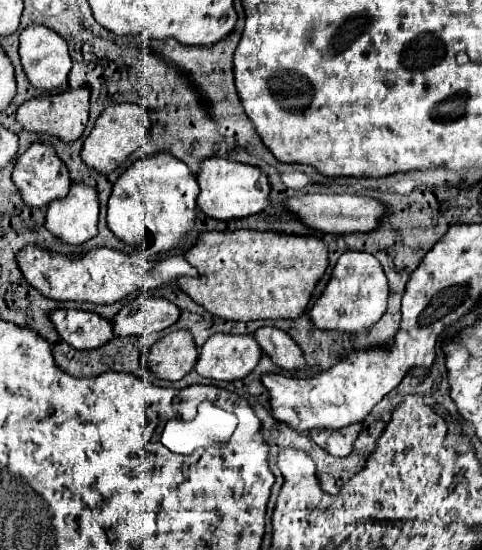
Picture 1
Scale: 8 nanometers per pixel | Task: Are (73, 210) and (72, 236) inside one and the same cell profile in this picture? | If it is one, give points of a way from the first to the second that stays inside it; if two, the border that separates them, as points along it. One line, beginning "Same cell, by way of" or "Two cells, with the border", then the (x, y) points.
Same cell, by way of (66, 223)

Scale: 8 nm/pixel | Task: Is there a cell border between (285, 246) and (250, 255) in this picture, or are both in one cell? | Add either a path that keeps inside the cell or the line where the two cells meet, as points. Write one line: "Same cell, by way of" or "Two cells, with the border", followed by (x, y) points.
Same cell, by way of (262, 253)

